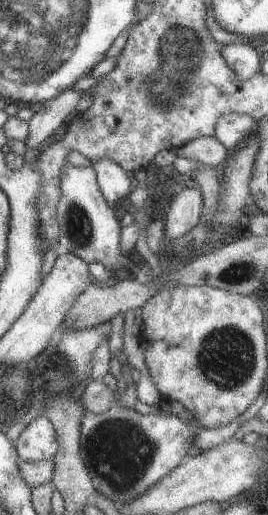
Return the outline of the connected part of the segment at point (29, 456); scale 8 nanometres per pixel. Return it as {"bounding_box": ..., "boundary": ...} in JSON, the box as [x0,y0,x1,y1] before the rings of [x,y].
{"bounding_box":[17,416,57,462],"boundary":[[[41,416],[27,424],[17,440],[17,456],[21,462],[43,462],[53,460],[57,448],[55,428],[49,418]]]}

